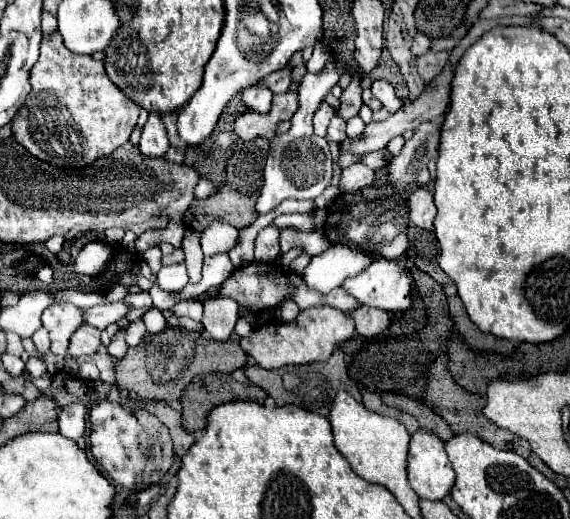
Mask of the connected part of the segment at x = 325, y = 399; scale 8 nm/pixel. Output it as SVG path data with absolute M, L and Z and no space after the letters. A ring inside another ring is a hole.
M336 349L336 353L328 361L324 361L324 363L290 365L290 367L282 367L278 371L268 371L268 369L262 369L258 365L246 365L244 373L246 373L246 377L254 385L262 387L276 401L276 405L298 405L298 407L310 409L310 411L314 411L318 415L324 415L324 417L328 417L332 401L334 401L334 397L336 397L336 393L340 389L356 395L356 399L362 401L362 397L358 395L358 389L356 389L354 381L348 377L344 353L340 349Z

